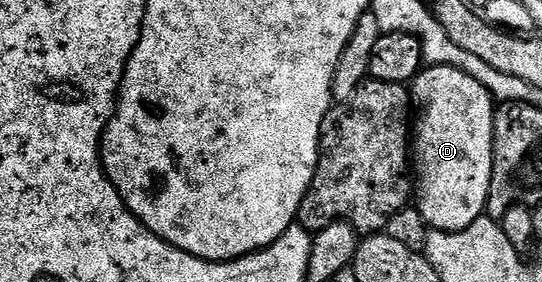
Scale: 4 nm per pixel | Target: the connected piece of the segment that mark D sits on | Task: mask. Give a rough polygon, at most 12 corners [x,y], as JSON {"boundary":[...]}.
{"boundary":[[449,66],[410,83],[414,206],[453,234],[487,211],[496,110]]}

